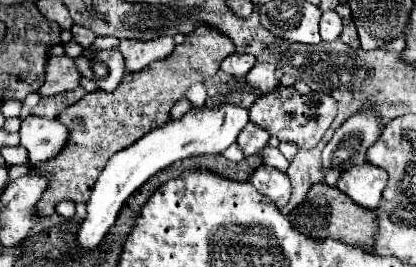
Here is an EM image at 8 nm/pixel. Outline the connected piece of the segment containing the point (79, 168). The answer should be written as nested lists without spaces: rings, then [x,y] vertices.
[[[198,24],[198,28],[186,36],[186,40],[176,46],[168,58],[158,60],[140,72],[126,74],[114,92],[96,90],[66,108],[66,112],[58,116],[58,120],[70,132],[66,146],[58,156],[40,164],[32,164],[28,172],[28,176],[44,176],[48,180],[48,186],[36,204],[36,214],[54,214],[54,206],[62,200],[86,202],[102,164],[106,164],[114,152],[126,148],[126,144],[132,144],[138,140],[138,136],[144,136],[150,128],[164,124],[170,118],[172,106],[186,94],[186,90],[194,82],[204,82],[214,76],[220,68],[220,62],[232,52],[234,44],[230,38],[206,28],[206,24]]]

